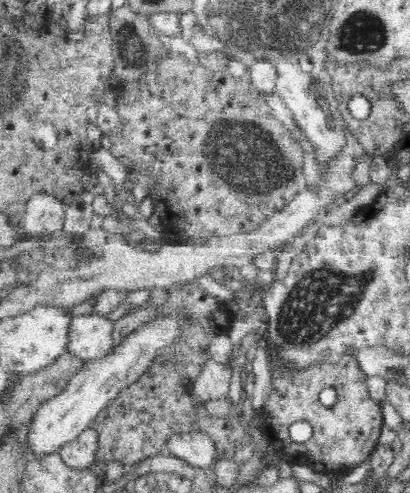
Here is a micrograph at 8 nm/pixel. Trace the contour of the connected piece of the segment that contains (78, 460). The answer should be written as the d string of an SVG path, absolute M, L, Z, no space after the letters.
M88 428L83 430L74 440L68 442L62 450L62 462L72 470L88 469L95 458L97 449L97 432Z

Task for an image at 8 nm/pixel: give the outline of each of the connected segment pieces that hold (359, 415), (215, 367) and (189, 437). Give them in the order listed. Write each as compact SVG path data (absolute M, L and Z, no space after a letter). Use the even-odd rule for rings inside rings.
M265 339L268 344L267 357L269 358L271 376L271 391L261 410L262 424L261 434L268 440L271 448L283 456L286 461L296 470L299 466L309 466L315 472L333 476L340 474L345 470L352 471L368 460L376 445L379 444L378 438L382 434L382 425L384 424L384 416L382 415L382 404L372 400L372 396L368 394L368 376L364 370L360 369L360 361L355 355L342 355L337 363L330 361L316 361L306 365L303 369L292 369L292 366L284 362L280 357L280 349L272 341ZM323 388L333 388L337 391L336 403L326 407L320 403L318 397ZM306 420L310 422L314 429L314 436L310 438L310 442L304 444L296 444L290 436L288 436L288 427L293 422Z
M212 359L204 364L204 370L193 382L193 394L202 402L218 400L228 394L230 379L232 377L233 362L218 364Z
M200 431L174 434L168 440L167 453L186 459L198 468L210 469L217 460L213 441Z

